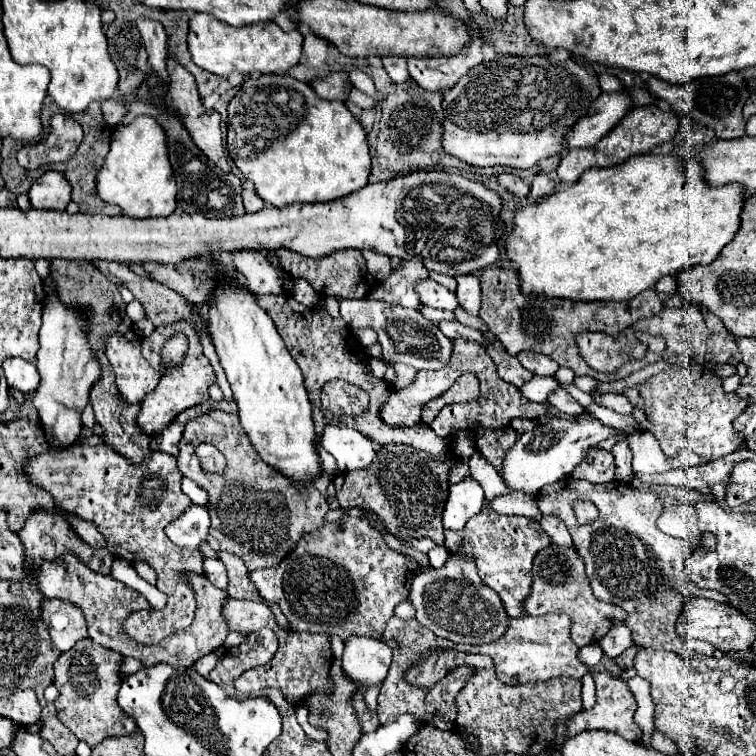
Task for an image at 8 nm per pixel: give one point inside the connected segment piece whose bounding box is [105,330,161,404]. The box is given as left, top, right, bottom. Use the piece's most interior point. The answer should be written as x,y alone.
135,378

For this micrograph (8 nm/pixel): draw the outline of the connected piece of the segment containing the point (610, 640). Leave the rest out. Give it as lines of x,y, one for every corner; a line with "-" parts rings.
617,624
617,626
613,626
603,638
601,638
601,642
599,642
599,646
603,648
603,652
613,660
615,658
615,654
621,654
621,652
625,652
629,646
633,644
633,640
631,640
631,632
629,632
629,628
625,626
625,624

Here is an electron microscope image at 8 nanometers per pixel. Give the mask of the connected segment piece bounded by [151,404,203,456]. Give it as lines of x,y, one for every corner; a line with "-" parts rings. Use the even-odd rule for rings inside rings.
203,404
181,412
165,430
161,430
161,434
155,434
151,438
151,448
157,450
157,452
165,452
165,454
177,456
179,454
179,440
181,440
181,434
185,430
185,424
189,420
201,416
201,414
203,414

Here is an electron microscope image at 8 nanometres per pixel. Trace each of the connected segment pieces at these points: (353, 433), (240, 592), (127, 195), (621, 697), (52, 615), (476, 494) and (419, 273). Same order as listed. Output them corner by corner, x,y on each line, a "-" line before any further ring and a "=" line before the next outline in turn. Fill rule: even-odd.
325,426
321,446
333,454
341,472
369,468
377,456
377,444
365,438
361,432
343,426
=
217,552
219,560
225,564
227,568
227,574
229,574
229,596
231,598
241,598
241,600
261,600
261,596
257,594
253,582
249,582
249,576
247,576
247,568
245,564
241,562
241,558
229,554
229,552
=
135,118
131,124
121,124
115,128
111,150
105,156
103,166
97,172
97,194
103,202
115,204
131,218
163,218
175,212
177,184
173,180
173,168
169,166
169,156
165,154
165,132
153,122
153,118
=
595,672
593,678
595,678
595,684
597,684
597,702
591,710
585,710
585,712
577,714
573,720
569,720
567,736
569,734
579,734
583,730
607,730
607,732
617,732
625,740
637,742
641,738
641,730
633,722
633,714
637,710
637,700
635,700
633,692
627,688
625,680
615,678
609,672
=
45,600
41,616
49,626
49,634
59,650
71,650
79,640
87,638
87,622
79,606
65,600
=
467,478
465,482
451,486
443,510
443,528
461,530
467,524
467,520
483,508
483,500
483,488
473,478
=
401,260
389,278
377,286
377,290
369,292
369,298
373,300
383,300
389,304
399,304
407,308
419,308
419,296
415,292
415,284
419,280
429,278
429,272
421,262
409,262

